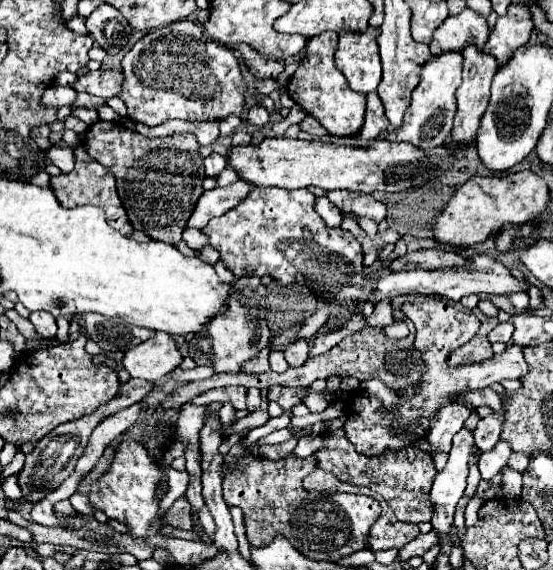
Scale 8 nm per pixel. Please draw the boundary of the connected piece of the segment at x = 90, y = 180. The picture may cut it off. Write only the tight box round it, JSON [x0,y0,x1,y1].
[49,146,133,236]

